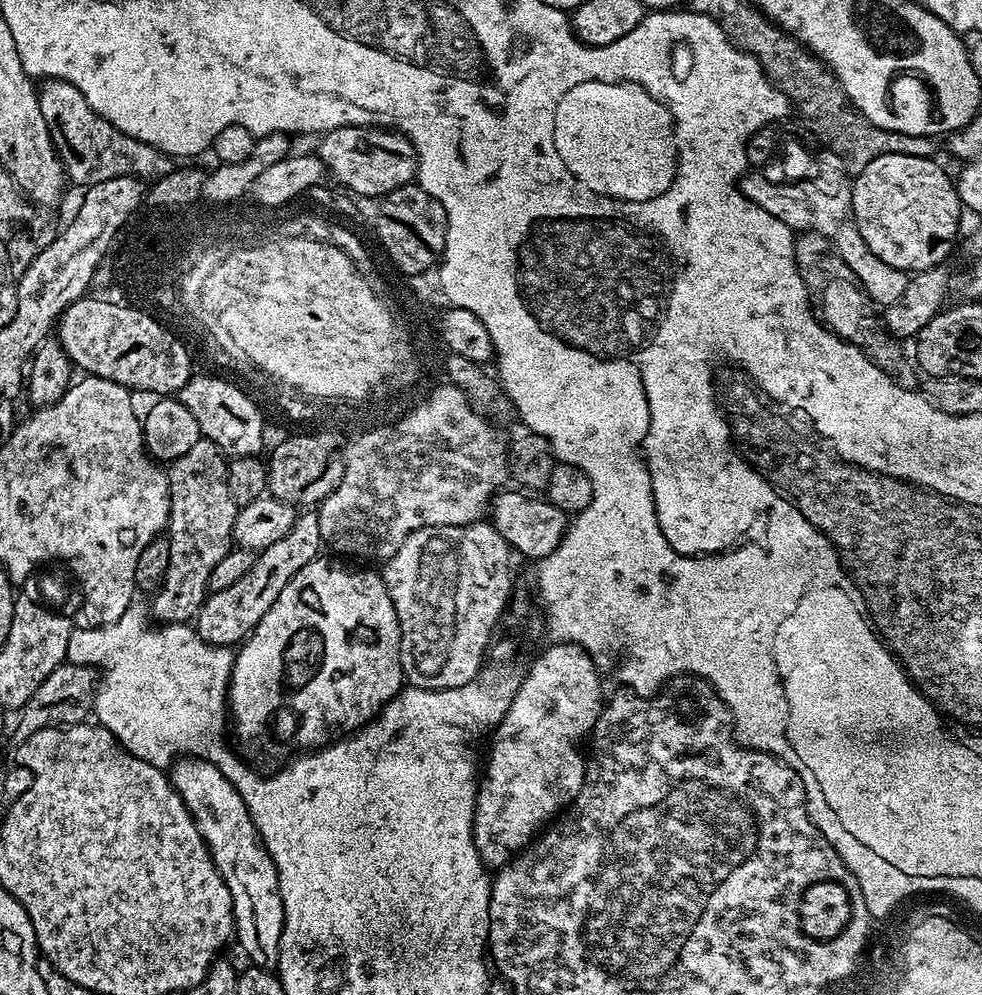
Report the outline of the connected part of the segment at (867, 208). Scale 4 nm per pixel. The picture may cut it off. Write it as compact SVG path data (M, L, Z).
M882 154L878 158L874 158L874 162L870 162L870 166L866 166L866 170L859 172L852 181L852 216L856 220L856 225L866 242L866 246L870 246L870 250L874 250L874 254L878 254L878 258L882 258L882 262L886 262L886 266L894 266L898 270L909 274L925 272L931 268L941 267L945 263L944 259L952 252L952 243L955 242L956 235L960 232L960 212L962 213L962 205L960 195L956 192L953 177L951 175L948 177L935 164L936 162L932 158L914 158L906 154Z

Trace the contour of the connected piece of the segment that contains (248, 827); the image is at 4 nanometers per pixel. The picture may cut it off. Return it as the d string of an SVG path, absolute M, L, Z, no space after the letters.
M184 754L173 760L170 765L170 779L174 790L182 798L186 810L190 810L202 838L208 843L214 866L222 882L226 882L226 890L230 890L235 943L240 943L241 950L252 959L249 961L255 967L275 969L284 933L284 907L278 882L278 870L272 861L272 853L267 852L264 843L260 841L260 831L250 818L250 810L246 802L242 802L242 794L238 794L238 790L224 777L222 770L218 770L218 766L214 766L203 756Z

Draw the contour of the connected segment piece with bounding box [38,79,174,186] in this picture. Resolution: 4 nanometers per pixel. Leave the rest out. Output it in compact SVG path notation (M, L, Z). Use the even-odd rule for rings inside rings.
M45 79L39 85L42 118L50 130L52 147L60 155L66 176L79 186L110 182L110 178L135 176L137 180L151 182L174 171L173 157L163 150L128 137L104 117L100 117L89 102L70 81ZM44 84L44 85L43 85Z

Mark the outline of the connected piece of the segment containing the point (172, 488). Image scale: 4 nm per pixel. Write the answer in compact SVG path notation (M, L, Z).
M203 438L194 442L182 458L171 461L166 475L170 498L166 529L170 562L160 587L151 597L150 612L155 619L156 616L160 619L157 621L161 625L186 624L195 621L209 595L208 579L214 566L234 547L232 531L238 506L228 485L228 460L214 442Z

